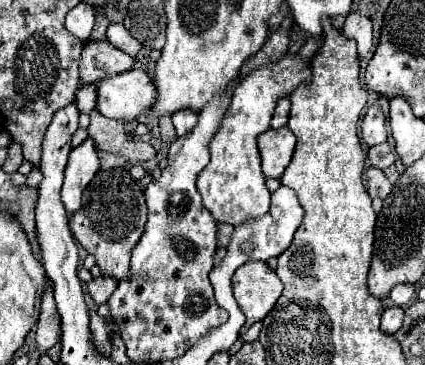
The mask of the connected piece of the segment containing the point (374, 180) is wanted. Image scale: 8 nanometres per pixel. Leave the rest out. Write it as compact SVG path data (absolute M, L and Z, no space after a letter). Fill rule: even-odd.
M369 168L367 170L367 190L369 190L371 198L375 198L375 196L387 198L391 188L393 188L393 184L387 180L383 170L379 170L379 168Z

